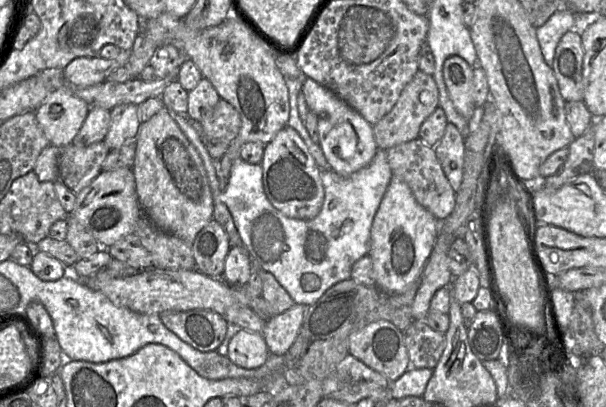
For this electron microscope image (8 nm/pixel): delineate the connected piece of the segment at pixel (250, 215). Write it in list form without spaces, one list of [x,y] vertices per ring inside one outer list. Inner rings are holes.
[[[195,147],[203,161],[214,203],[226,205],[235,227],[252,262],[273,274],[295,304],[310,306],[333,285],[351,278],[351,268],[361,257],[368,255],[370,230],[375,214],[393,177],[386,150],[378,149],[372,161],[364,168],[347,176],[332,169],[322,170],[325,191],[318,215],[310,220],[285,216],[268,200],[263,187],[263,167],[240,157],[234,160],[227,185],[220,190],[210,158],[204,148]],[[306,273],[319,277],[320,287],[314,292],[302,288],[301,278]]]

